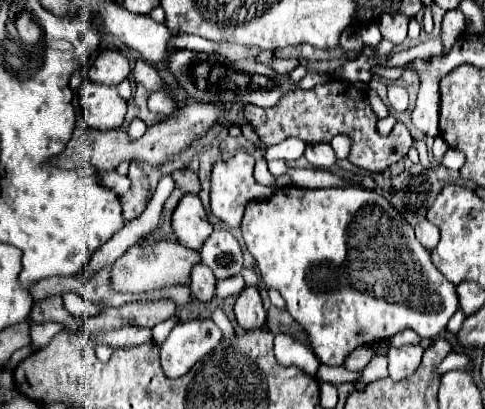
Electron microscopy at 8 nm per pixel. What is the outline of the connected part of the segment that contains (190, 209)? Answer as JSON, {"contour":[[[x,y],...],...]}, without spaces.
{"contour":[[[187,194],[179,200],[171,216],[171,228],[177,236],[177,242],[193,250],[199,250],[209,238],[213,226],[197,194]]]}

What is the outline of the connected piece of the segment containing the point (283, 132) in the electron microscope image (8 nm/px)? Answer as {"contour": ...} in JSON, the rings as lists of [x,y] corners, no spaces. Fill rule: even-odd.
{"contour":[[[345,80],[319,84],[305,92],[303,90],[287,92],[287,96],[283,96],[283,100],[279,100],[279,104],[271,108],[245,106],[245,118],[257,130],[259,138],[267,146],[279,144],[289,136],[297,136],[305,144],[317,144],[317,142],[331,142],[335,134],[347,134],[353,138],[349,160],[355,166],[365,168],[369,172],[383,172],[389,164],[401,160],[413,144],[411,134],[403,122],[397,122],[389,136],[379,136],[375,130],[377,116],[371,110],[365,92],[351,86],[351,82],[345,82]],[[325,126],[327,126],[327,132],[325,132]]]}

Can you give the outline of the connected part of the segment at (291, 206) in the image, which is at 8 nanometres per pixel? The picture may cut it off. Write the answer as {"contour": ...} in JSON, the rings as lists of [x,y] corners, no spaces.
{"contour":[[[293,184],[285,186],[285,188],[277,188],[267,200],[251,200],[251,202],[247,202],[245,216],[243,216],[243,222],[241,222],[241,232],[243,232],[243,240],[247,244],[247,250],[251,252],[255,262],[259,264],[259,272],[261,272],[261,278],[263,278],[265,286],[277,290],[285,298],[287,312],[307,330],[311,346],[313,346],[313,352],[315,352],[315,356],[319,358],[321,364],[341,366],[345,356],[351,350],[355,350],[357,346],[373,344],[373,342],[379,342],[379,340],[389,340],[391,336],[395,336],[403,328],[415,330],[421,338],[433,338],[447,326],[447,320],[451,318],[451,314],[455,314],[459,310],[459,300],[457,300],[457,294],[455,294],[455,286],[451,282],[443,280],[443,276],[439,274],[439,270],[431,262],[429,250],[425,250],[417,242],[413,228],[375,190],[367,190],[363,186],[311,190],[311,188],[299,188],[299,186],[293,186]]]}

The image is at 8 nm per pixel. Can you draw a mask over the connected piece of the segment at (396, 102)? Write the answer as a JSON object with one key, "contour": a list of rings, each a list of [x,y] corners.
{"contour":[[[389,84],[387,86],[387,100],[391,104],[391,108],[395,108],[397,112],[403,112],[407,110],[407,90],[401,88],[401,86],[395,86],[395,84]]]}

